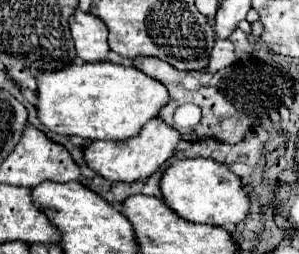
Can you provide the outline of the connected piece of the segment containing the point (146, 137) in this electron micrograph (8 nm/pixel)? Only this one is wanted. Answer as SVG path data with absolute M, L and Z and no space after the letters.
M160 118L148 122L138 136L128 138L124 142L108 142L108 140L96 140L84 148L86 162L92 170L96 170L100 176L108 180L122 180L122 182L136 182L136 180L146 180L150 178L156 170L160 170L176 152L178 144L182 142L180 132L170 128L166 122Z

